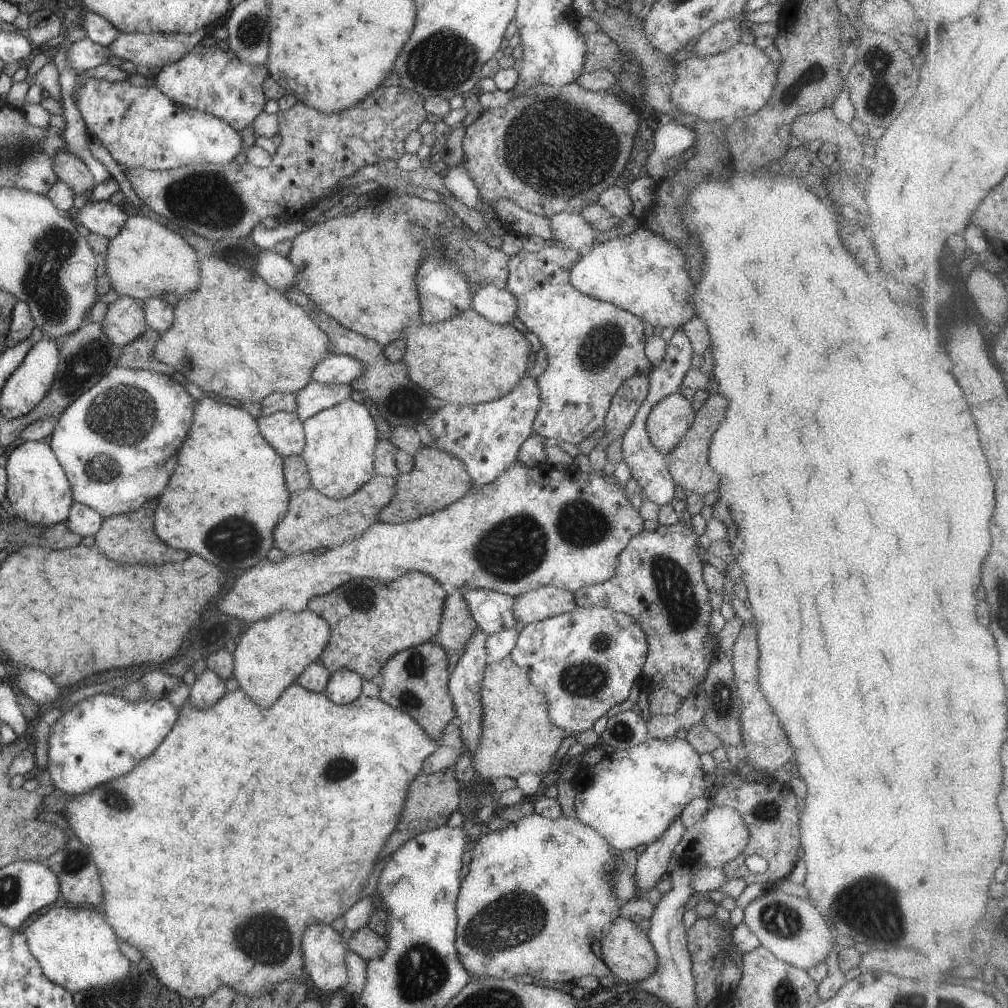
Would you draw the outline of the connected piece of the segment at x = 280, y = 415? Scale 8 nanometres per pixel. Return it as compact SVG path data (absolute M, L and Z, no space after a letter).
M277 411L258 417L261 436L282 457L301 454L304 445L304 430L298 416L285 411Z

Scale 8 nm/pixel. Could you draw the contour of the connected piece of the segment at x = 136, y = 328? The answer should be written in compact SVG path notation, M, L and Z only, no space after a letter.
M121 295L109 304L104 319L99 324L113 344L123 347L149 327L144 317L146 302L147 300Z

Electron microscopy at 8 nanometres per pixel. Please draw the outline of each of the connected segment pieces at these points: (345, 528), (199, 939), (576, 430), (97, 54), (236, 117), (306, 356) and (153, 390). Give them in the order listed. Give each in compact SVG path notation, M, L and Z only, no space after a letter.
M373 475L344 499L326 497L311 486L289 495L285 516L274 526L273 542L285 555L341 546L356 539L368 526L377 522L380 510L393 498L395 486L396 478Z
M296 682L265 710L255 706L238 688L226 690L209 708L196 709L185 703L177 711L174 726L149 756L141 759L129 772L100 784L90 793L69 795L61 810L70 830L89 848L93 862L97 864L105 892L101 904L105 922L123 942L135 946L149 962L153 962L153 970L159 972L159 980L169 990L177 992L186 1001L193 997L204 999L221 986L257 998L285 979L302 974L301 939L310 924L329 925L358 901L361 886L369 878L384 842L400 819L410 782L421 772L424 758L435 752L440 742L431 740L412 716L381 699L361 694L349 704L339 706L327 700L322 692L304 689Z
M551 241L534 253L522 248L508 257L508 275L504 286L516 298L516 324L533 332L546 350L547 366L535 379L540 405L534 416L532 430L543 440L561 442L569 449L604 424L611 397L625 379L649 373L652 368L644 353L648 337L646 324L639 317L613 304L577 292L569 282L569 269L582 253Z
M87 38L67 43L66 48L59 53L62 52L67 55L67 62L78 72L107 63L107 58L111 55L109 47L101 46Z
M197 43L178 61L161 67L153 77L153 85L175 104L216 116L239 132L247 125L250 128L250 122L262 111L267 100L261 91L261 83L267 76L265 66L244 63L232 51Z
M200 256L198 273L200 281L195 287L195 292L191 291L180 297L177 304L173 307L173 324L160 335L155 343L154 355L159 362L170 366L175 372L177 371L185 376L187 382L197 384L205 395L208 392L213 392L217 398L225 397L229 398L229 400L237 400L240 404L258 402L271 393L295 393L312 380L313 367L328 354L328 338L299 305L285 298L283 294L279 294L277 290L269 288L265 281L253 270L239 268L239 266L233 266L233 264L225 264L223 260L213 258L213 256Z
M115 367L110 369L105 376L102 376L91 388L82 392L63 412L57 417L54 429L51 431L48 445L53 454L57 457L57 462L61 465L67 477L72 499L76 503L84 504L98 512L103 519L130 513L137 510L145 501L157 499L163 492L171 473L174 471L177 462L177 451L182 445L183 439L189 430L191 419L193 418L194 400L183 390L183 386L175 384L169 375L148 371L145 369L124 369Z

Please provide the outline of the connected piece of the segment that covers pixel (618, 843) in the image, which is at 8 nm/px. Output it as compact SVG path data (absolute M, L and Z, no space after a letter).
M647 737L624 751L606 754L593 768L587 770L585 786L574 796L573 818L596 830L616 853L634 849L639 844L651 844L678 818L682 808L695 797L710 793L710 781L705 774L699 755L693 747L676 737L652 739Z

